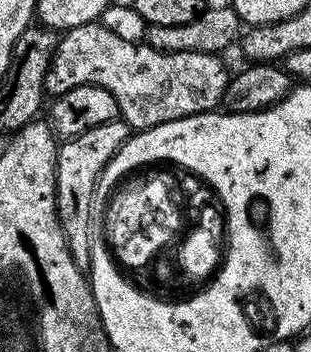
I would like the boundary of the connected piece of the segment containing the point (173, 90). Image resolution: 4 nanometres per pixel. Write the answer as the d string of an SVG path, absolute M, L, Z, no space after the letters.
M104 22L74 26L56 41L56 53L50 62L50 70L46 70L44 91L55 98L66 94L66 90L74 90L74 86L102 86L114 94L123 120L132 129L143 130L219 109L230 79L230 71L220 60L223 59L214 52L159 52L146 42L126 42L126 38L118 38L118 34Z

